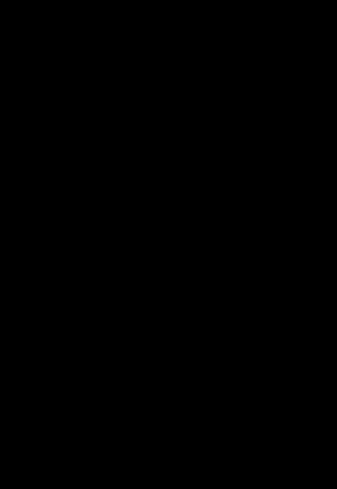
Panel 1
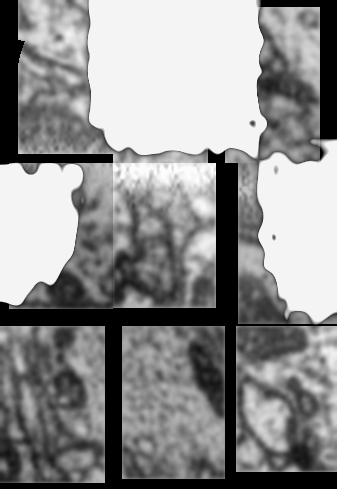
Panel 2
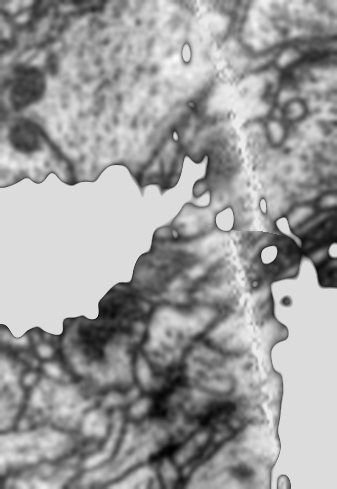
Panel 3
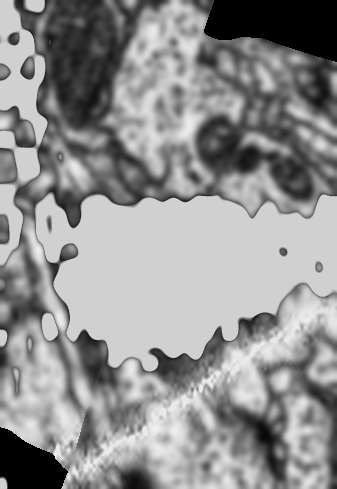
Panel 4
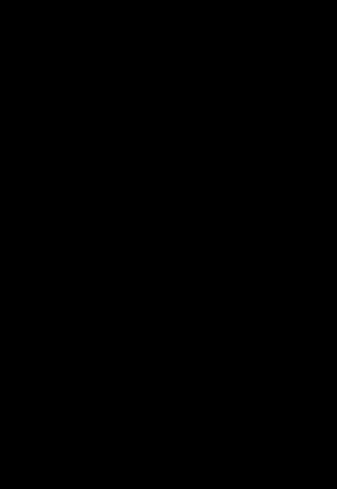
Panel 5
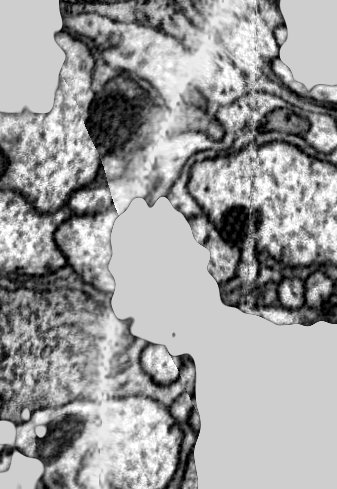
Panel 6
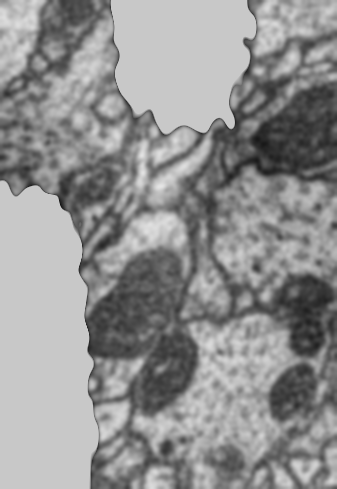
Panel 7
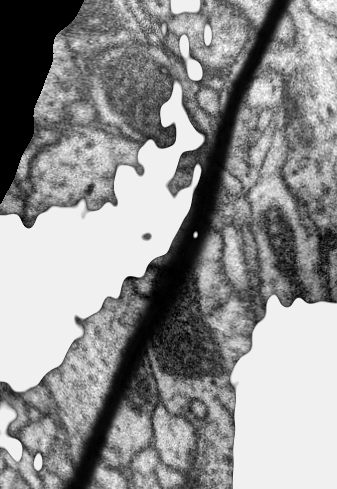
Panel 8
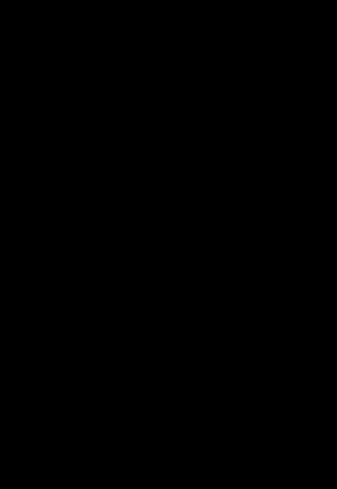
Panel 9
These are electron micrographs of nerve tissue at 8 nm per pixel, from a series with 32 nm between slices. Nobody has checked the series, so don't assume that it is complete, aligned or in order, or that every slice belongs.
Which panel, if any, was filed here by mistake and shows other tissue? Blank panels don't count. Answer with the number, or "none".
6

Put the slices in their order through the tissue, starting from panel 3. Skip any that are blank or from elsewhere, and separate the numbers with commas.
3, 2, 4, 8, 7

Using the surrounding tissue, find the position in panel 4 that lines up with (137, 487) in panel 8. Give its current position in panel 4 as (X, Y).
(302, 390)

